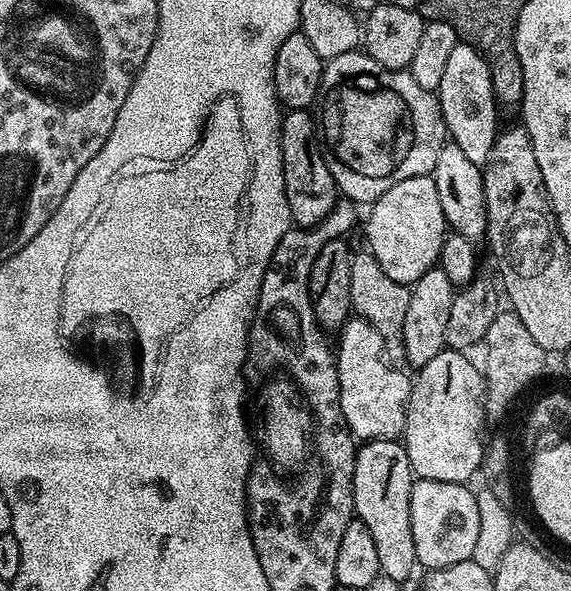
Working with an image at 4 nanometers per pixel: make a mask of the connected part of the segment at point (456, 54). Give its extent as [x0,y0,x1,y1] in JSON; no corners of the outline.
[438,43,498,167]

